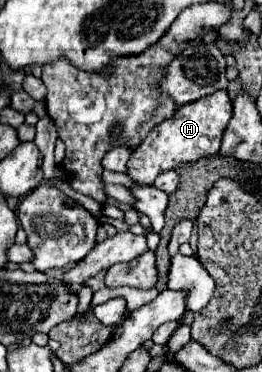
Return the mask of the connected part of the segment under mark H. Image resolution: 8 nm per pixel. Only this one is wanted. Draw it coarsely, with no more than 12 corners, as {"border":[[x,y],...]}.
{"border":[[228,91],[178,107],[134,149],[126,173],[162,171],[220,151]]}

